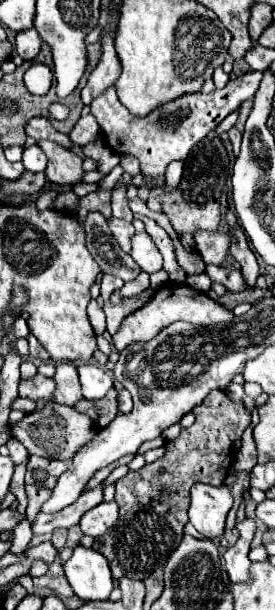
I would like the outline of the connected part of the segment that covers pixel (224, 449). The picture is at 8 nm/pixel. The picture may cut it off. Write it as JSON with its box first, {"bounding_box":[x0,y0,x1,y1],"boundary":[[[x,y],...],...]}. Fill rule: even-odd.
{"bounding_box":[95,390,251,580],"boundary":[[[213,390],[203,404],[193,408],[195,414],[195,424],[189,428],[183,428],[181,434],[175,440],[165,442],[165,456],[155,460],[153,464],[143,466],[137,472],[127,472],[121,480],[115,482],[115,502],[119,504],[119,520],[111,532],[95,540],[95,550],[101,552],[113,572],[113,580],[119,580],[121,576],[137,578],[143,580],[147,578],[153,570],[163,568],[165,560],[177,548],[177,544],[183,538],[183,526],[187,524],[187,508],[189,508],[189,488],[195,482],[205,482],[211,486],[221,486],[223,480],[227,478],[227,472],[231,468],[231,446],[233,440],[237,440],[243,430],[251,424],[251,414],[247,412],[243,402],[233,402],[225,396],[223,390]],[[161,488],[169,490],[169,498],[161,496]]]}

